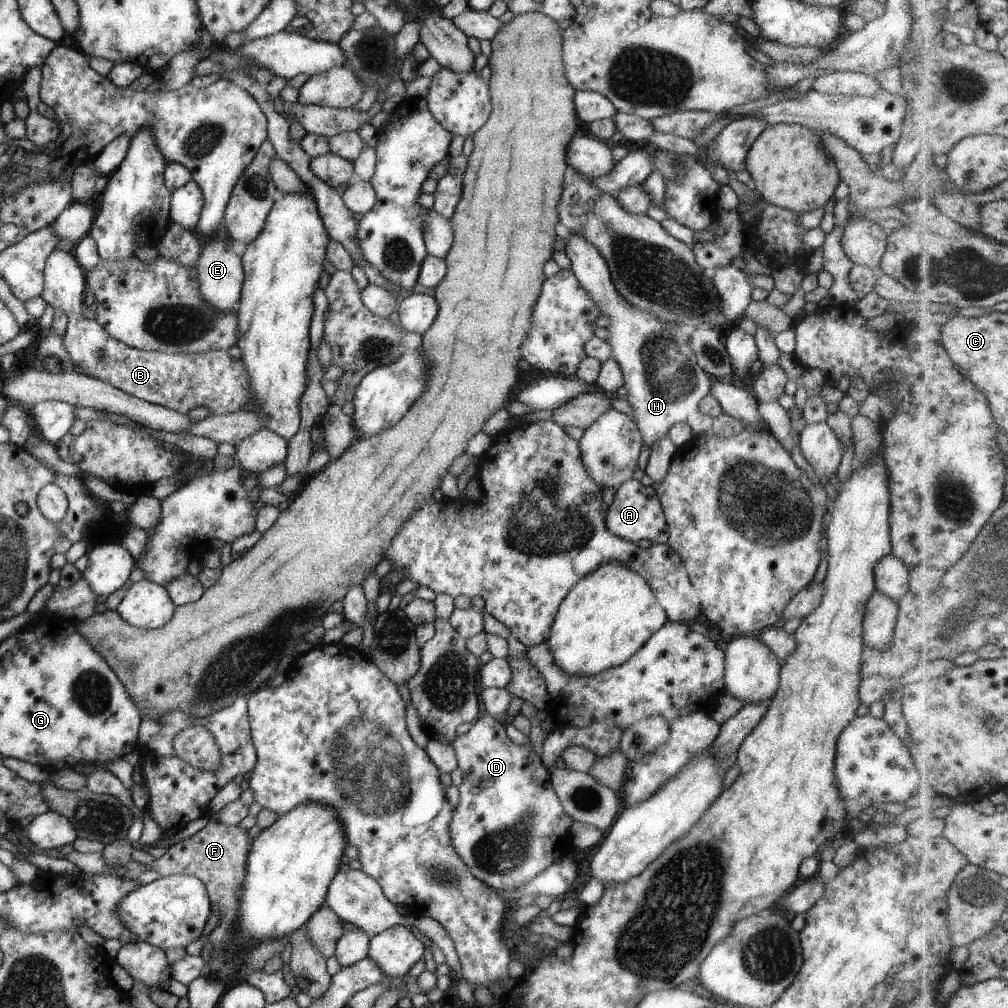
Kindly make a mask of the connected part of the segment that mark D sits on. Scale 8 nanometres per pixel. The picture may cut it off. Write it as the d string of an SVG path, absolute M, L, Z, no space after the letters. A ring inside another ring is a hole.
M481 716L465 734L456 736L450 746L455 754L456 768L461 772L461 784L457 786L459 802L453 808L447 832L451 848L473 878L491 889L513 892L573 848L568 834L572 819L563 812L555 796L550 773L534 750L517 746L507 738L504 725L497 718Z

